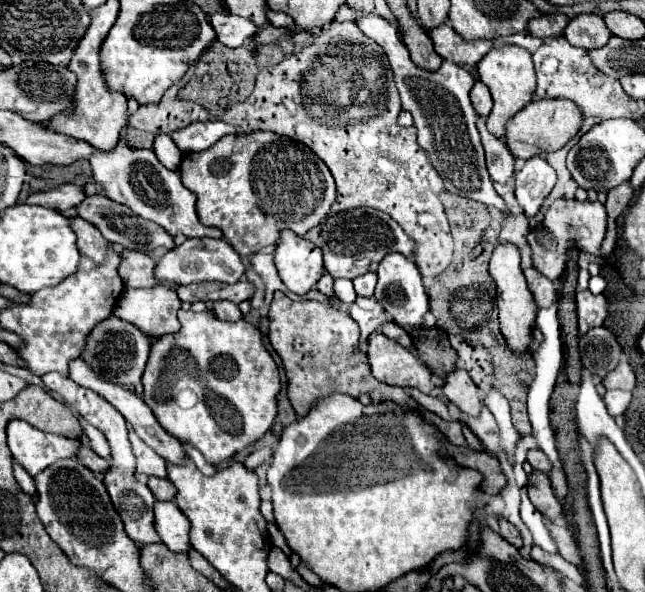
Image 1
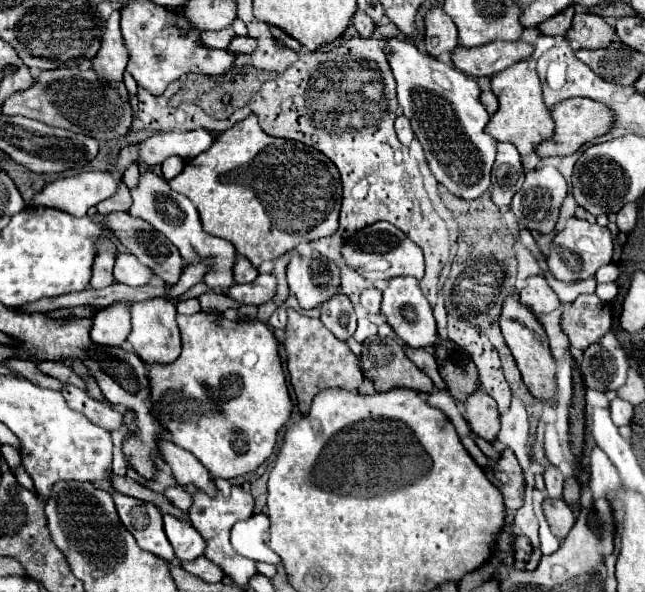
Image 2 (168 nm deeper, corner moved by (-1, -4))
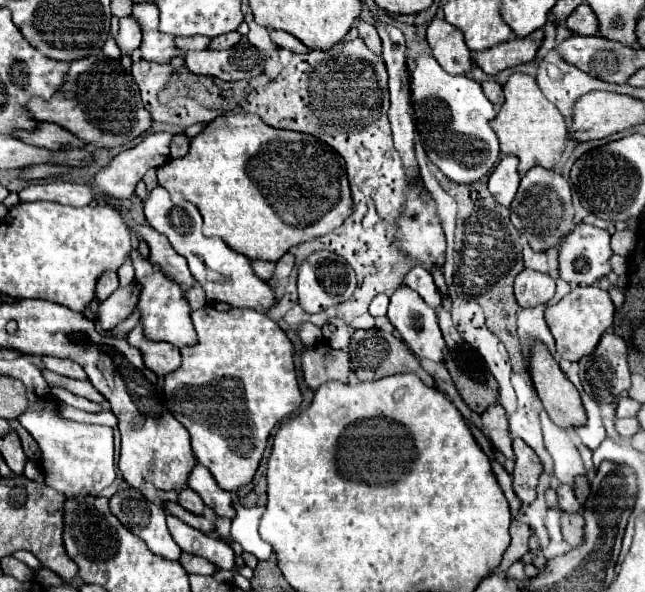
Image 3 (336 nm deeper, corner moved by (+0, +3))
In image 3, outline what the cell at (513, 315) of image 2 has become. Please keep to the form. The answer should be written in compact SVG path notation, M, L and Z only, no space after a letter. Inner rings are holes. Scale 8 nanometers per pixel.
M536 344L532 350L532 364L530 364L530 374L534 380L534 388L538 392L538 398L544 406L544 410L548 412L550 420L560 426L560 428L570 428L570 426L584 426L586 424L586 412L580 400L578 390L574 388L574 384L564 376L564 372L560 370L560 366L556 364L556 360L552 358L552 354L542 346Z

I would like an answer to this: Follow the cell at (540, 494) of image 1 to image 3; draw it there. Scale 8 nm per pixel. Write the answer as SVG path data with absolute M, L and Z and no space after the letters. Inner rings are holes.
M562 512L562 536L570 546L578 546L584 534L584 518L580 514Z

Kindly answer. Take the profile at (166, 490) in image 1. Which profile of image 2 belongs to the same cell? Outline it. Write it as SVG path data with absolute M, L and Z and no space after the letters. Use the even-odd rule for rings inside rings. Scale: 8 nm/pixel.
M173 485L171 489L165 489L163 495L181 511L187 511L191 507L191 495L181 485Z

